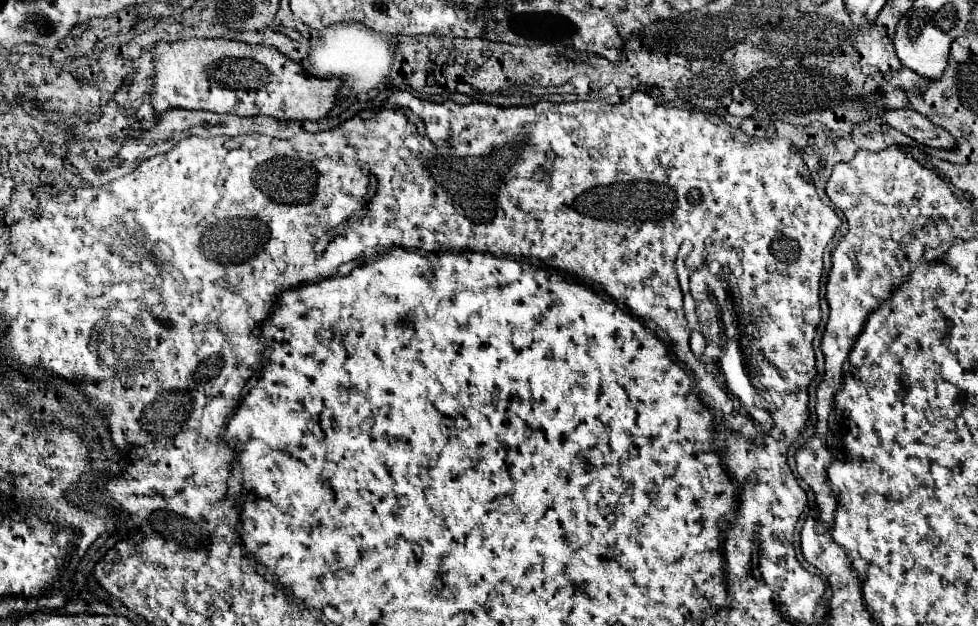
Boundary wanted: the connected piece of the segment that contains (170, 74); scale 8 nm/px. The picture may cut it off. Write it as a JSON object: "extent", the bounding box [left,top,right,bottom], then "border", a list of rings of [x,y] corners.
{"extent":[150,39,340,121],"border":[[[184,39],[166,43],[160,41],[152,51],[152,93],[150,101],[154,113],[160,115],[168,109],[192,109],[212,113],[232,113],[240,117],[266,115],[274,119],[318,121],[328,115],[334,105],[340,79],[316,79],[304,75],[304,69],[268,45],[248,45],[242,41],[212,41],[212,39]]]}

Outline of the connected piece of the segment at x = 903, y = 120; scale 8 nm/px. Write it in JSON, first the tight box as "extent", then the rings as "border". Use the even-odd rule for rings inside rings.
{"extent":[880,109,954,149],"border":[[[892,109],[892,111],[882,111],[880,115],[890,127],[902,131],[904,135],[912,137],[916,143],[926,145],[926,147],[934,147],[934,149],[954,149],[954,137],[934,125],[930,119],[926,119],[924,115],[912,111],[912,109]]]}

